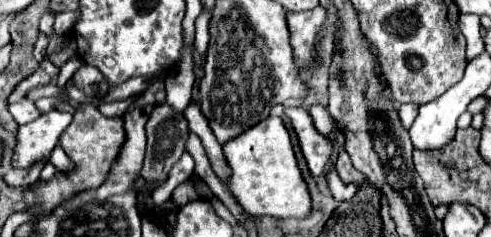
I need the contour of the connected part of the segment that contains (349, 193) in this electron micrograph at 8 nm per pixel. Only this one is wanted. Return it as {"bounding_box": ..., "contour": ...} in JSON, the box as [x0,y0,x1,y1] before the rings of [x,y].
{"bounding_box":[328,171,360,201],"contour":[[[332,171],[328,175],[328,185],[330,185],[330,191],[332,191],[332,195],[334,195],[336,201],[350,201],[360,191],[358,185],[354,185],[354,183],[350,183],[350,185],[342,183],[338,179],[338,175],[336,175],[336,171]]]}

